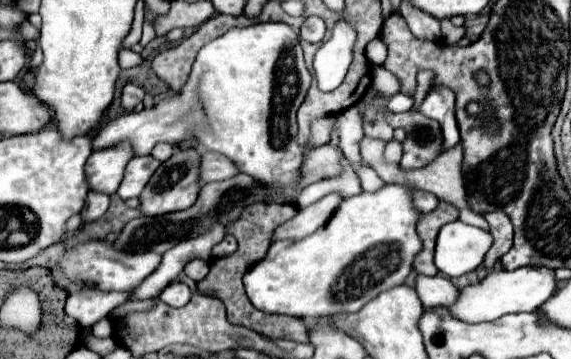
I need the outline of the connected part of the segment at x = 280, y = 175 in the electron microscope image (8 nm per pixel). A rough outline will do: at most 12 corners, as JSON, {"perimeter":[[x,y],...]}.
{"perimeter":[[287,23],[233,27],[93,149],[197,141],[269,189],[313,77]]}

